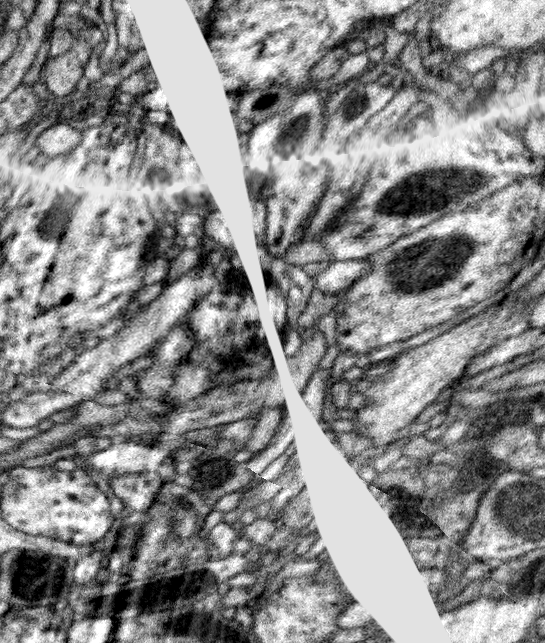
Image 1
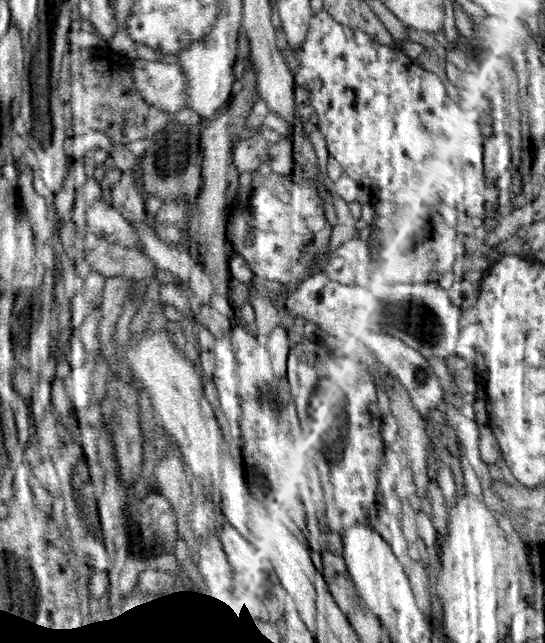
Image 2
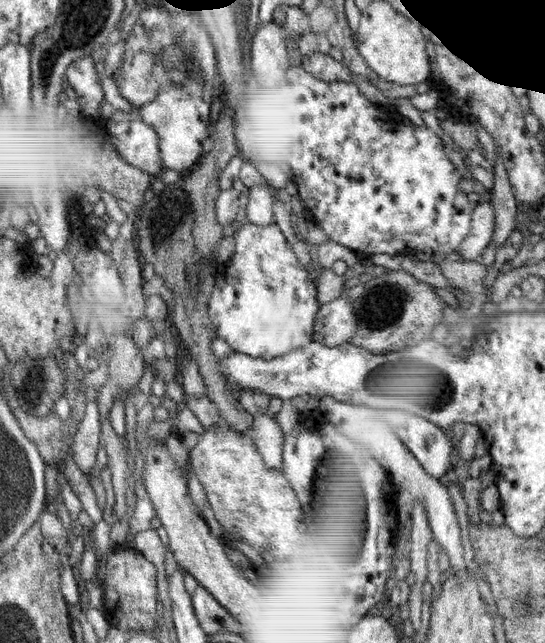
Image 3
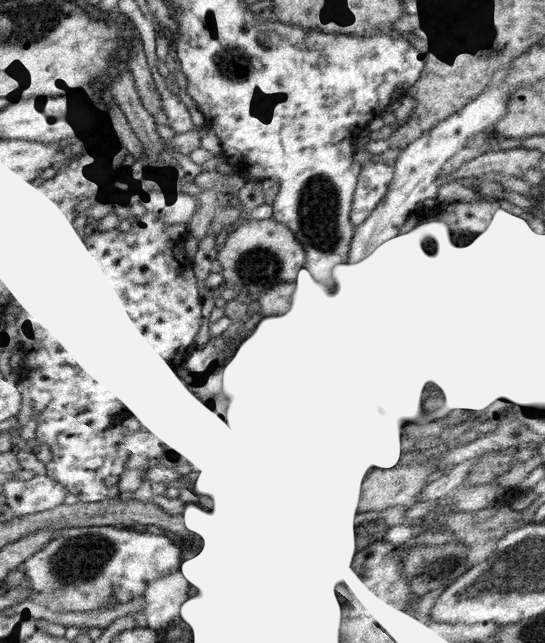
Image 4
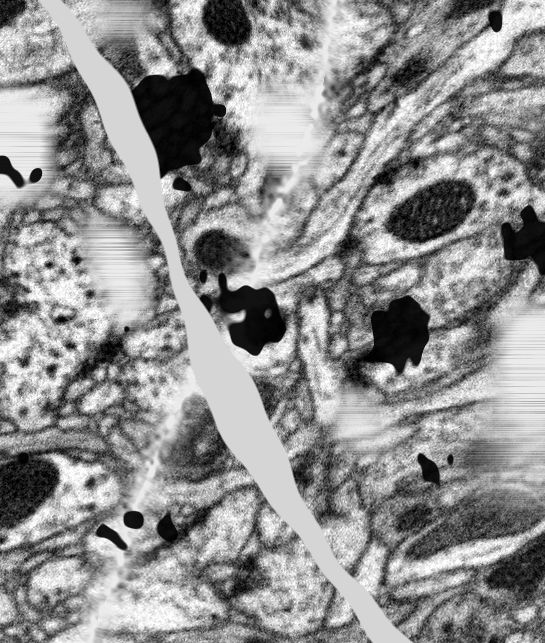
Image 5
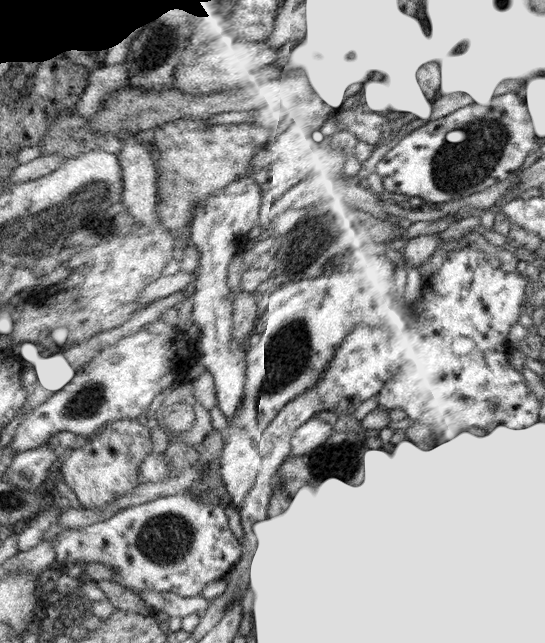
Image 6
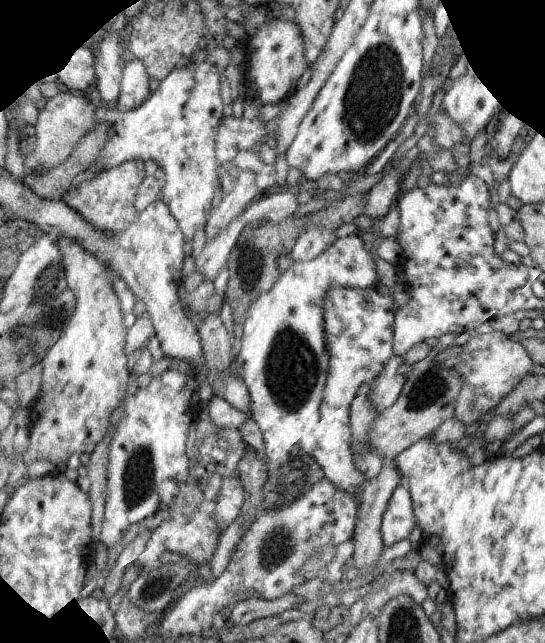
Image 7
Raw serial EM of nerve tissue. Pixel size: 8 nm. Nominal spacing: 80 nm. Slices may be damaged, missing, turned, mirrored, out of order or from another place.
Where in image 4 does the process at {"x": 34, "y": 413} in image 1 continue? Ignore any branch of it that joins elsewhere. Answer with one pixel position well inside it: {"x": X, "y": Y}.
{"x": 24, "y": 497}

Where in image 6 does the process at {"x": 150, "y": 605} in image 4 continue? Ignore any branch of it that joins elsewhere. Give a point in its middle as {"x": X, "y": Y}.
{"x": 372, "y": 128}

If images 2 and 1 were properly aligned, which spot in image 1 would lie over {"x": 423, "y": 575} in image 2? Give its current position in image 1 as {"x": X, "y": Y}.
{"x": 530, "y": 71}

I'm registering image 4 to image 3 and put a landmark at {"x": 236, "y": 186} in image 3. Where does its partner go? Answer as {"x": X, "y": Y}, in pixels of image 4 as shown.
{"x": 176, "y": 490}

